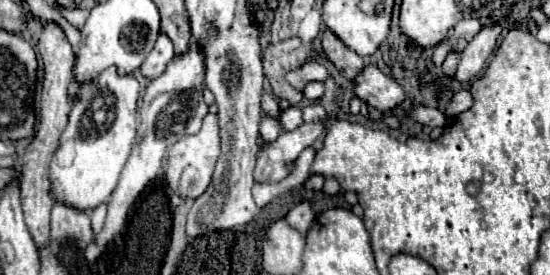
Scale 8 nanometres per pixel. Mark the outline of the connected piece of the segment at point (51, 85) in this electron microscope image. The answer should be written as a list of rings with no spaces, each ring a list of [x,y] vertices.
[[[46,23],[38,41],[38,51],[44,61],[44,87],[42,87],[42,115],[38,121],[36,137],[28,145],[22,165],[22,177],[20,177],[20,203],[24,209],[26,225],[36,241],[38,247],[48,243],[50,239],[50,209],[54,205],[52,193],[50,193],[50,177],[48,177],[48,165],[50,159],[58,147],[60,133],[64,131],[70,115],[70,101],[68,101],[68,83],[74,67],[74,53],[72,47],[58,23]]]

